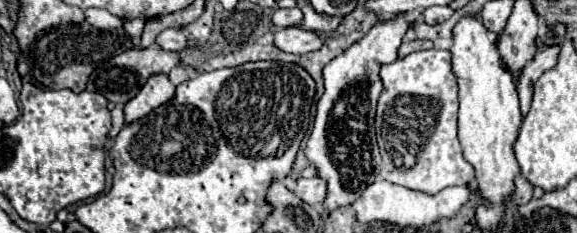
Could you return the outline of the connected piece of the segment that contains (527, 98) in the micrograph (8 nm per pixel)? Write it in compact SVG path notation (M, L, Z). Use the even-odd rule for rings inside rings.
M551 45L543 51L539 51L521 71L517 79L517 89L519 89L519 99L521 99L521 113L527 115L531 107L531 95L533 95L533 83L551 67L555 67L559 57L559 45Z

